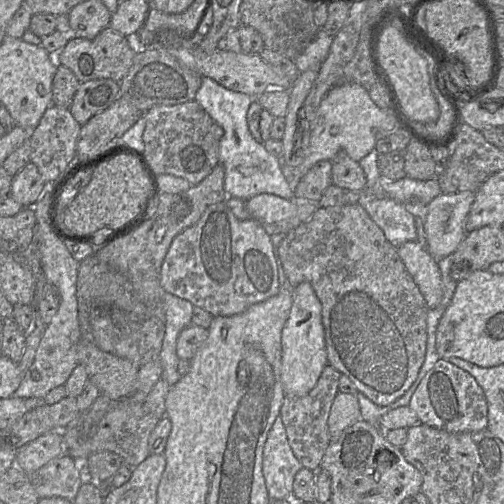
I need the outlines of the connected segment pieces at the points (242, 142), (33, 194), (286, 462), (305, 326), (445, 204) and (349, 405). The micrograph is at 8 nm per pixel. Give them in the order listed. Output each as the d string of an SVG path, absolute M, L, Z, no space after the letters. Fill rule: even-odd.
M202 77L202 83L196 92L196 101L209 116L223 128L219 143L219 163L225 170L224 190L228 197L247 200L258 194L273 194L291 200L294 192L286 178L286 169L282 161L265 149L251 135L247 125L247 111L253 97L229 90L209 77Z
M29 162L13 176L10 196L23 208L33 208L47 190L47 184L37 167Z
M278 415L268 433L262 457L262 472L270 499L293 495L293 482L303 468L288 442L285 426Z
M302 282L293 288L292 306L281 332L280 380L285 395L306 395L315 387L328 364L321 312L321 302L309 282Z
M474 191L441 193L427 205L424 221L428 251L437 260L451 256L466 235L465 222Z
M339 391L333 400L328 417L331 440L337 438L359 419L361 419L361 410L357 396Z

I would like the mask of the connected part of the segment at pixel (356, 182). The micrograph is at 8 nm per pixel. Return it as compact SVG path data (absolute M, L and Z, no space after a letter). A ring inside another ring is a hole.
M339 151L331 160L332 184L361 192L366 187L366 176L359 162L351 159L345 151Z

